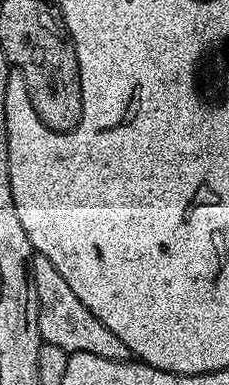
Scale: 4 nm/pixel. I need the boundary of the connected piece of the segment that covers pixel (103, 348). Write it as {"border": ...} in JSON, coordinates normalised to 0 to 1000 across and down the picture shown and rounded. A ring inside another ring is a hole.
{"border":[[[170,660],[140,668],[140,730],[148,753],[166,753],[166,857],[188,891],[262,899],[271,909],[310,919],[371,914],[376,919],[428,919],[428,930],[480,930],[485,935],[555,935],[568,917],[533,878],[498,868],[498,857],[463,857],[445,836],[376,795],[358,795],[341,764],[306,753],[288,722],[236,701],[218,670]]]}

